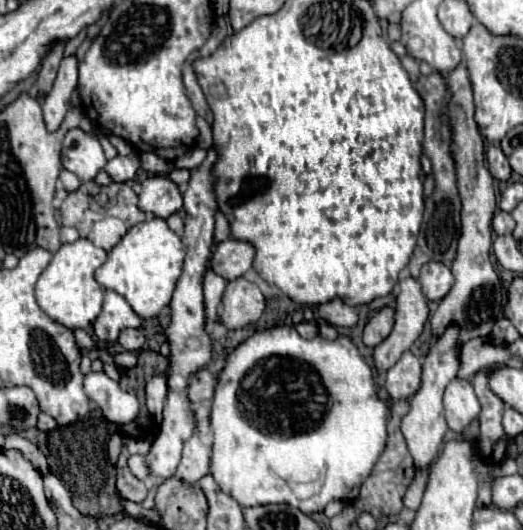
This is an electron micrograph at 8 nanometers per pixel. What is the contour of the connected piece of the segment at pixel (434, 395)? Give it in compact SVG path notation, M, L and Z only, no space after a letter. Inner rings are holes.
M448 327L440 339L436 339L424 359L422 367L422 385L418 393L410 401L410 411L402 419L402 433L408 443L408 451L414 457L416 469L426 469L432 459L438 455L442 443L444 443L444 433L446 433L446 419L444 419L444 407L442 407L442 393L446 385L456 377L458 373L458 363L460 363L460 351L456 349L458 341L458 327Z

